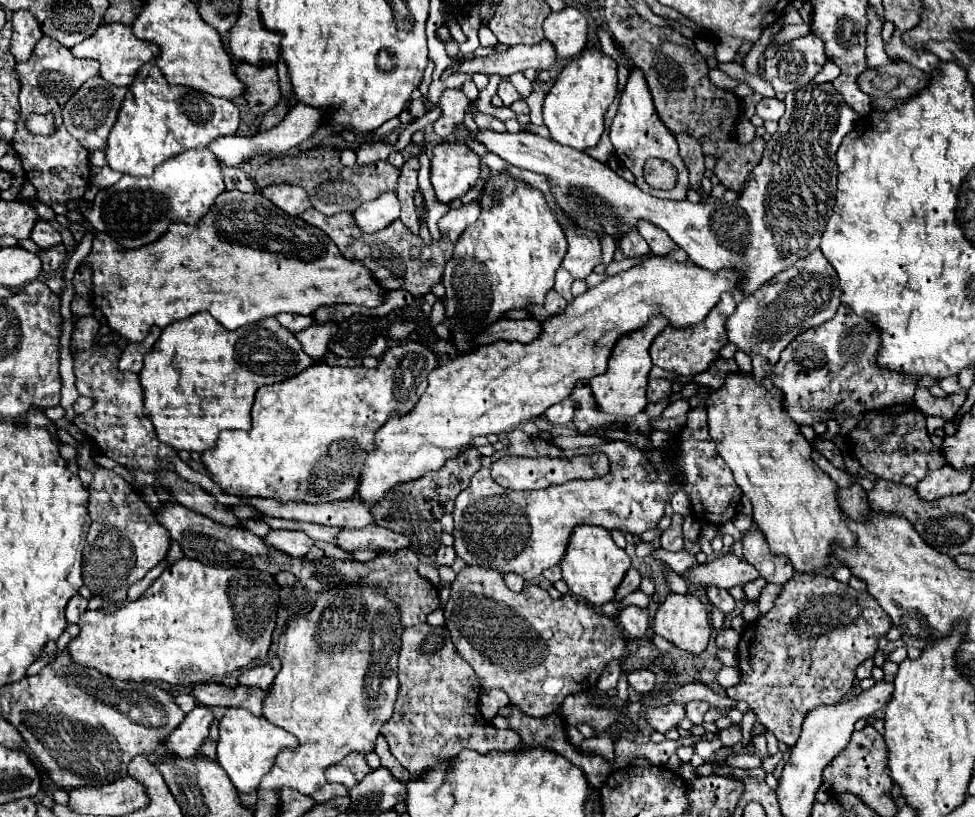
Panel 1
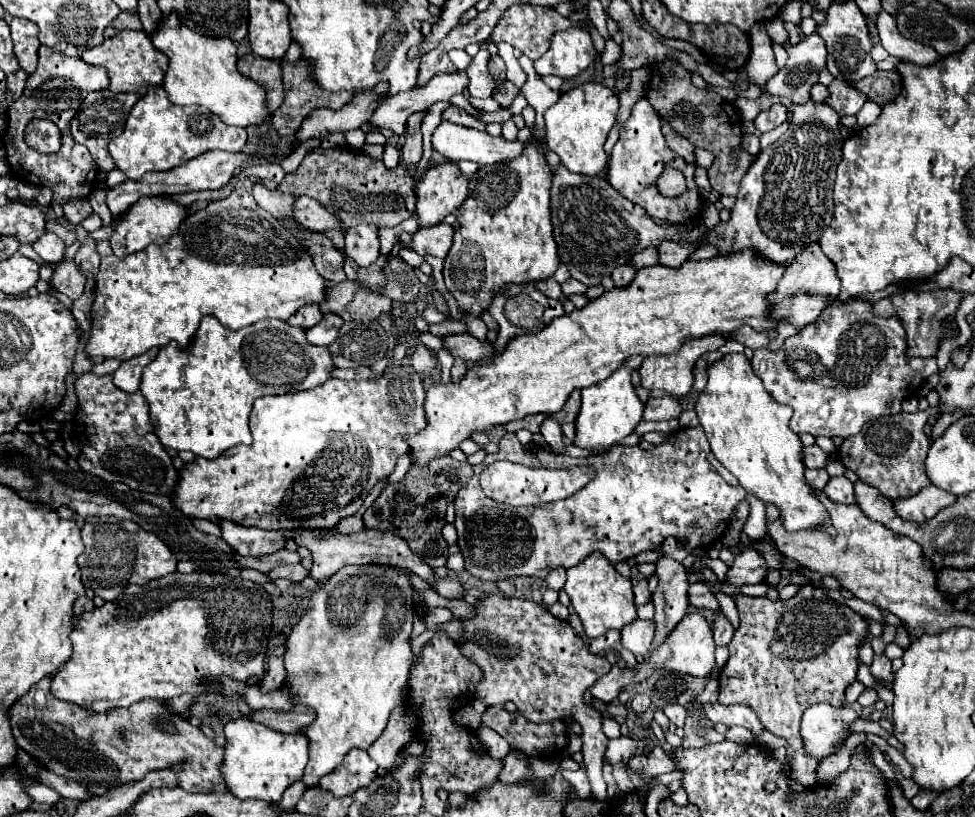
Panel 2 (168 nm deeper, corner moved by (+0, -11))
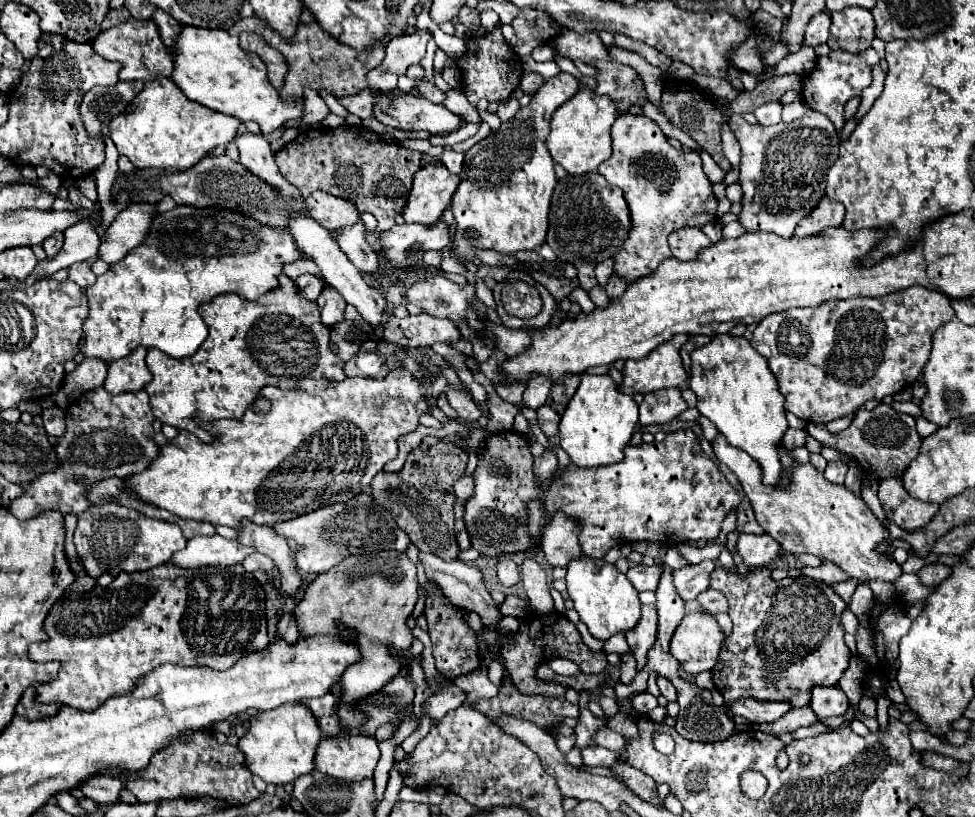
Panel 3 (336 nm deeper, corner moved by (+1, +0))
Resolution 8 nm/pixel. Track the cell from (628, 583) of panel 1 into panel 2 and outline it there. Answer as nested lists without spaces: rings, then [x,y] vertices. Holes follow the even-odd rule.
[[[633,577],[633,593],[635,593],[635,603],[643,605],[647,601],[651,601],[649,589],[647,589],[647,579],[645,577]]]

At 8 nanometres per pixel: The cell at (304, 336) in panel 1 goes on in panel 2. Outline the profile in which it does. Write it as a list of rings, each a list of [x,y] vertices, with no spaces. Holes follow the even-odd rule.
[[[323,315],[321,323],[317,323],[315,327],[311,327],[305,335],[307,335],[307,341],[311,345],[319,345],[319,347],[329,347],[335,339],[337,339],[337,333],[343,325],[343,319],[337,317],[337,315]]]

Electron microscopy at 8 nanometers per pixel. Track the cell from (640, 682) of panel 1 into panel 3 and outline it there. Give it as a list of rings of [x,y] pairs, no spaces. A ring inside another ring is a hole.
[[[640,692],[640,694],[636,694],[634,698],[632,698],[632,708],[634,710],[638,710],[638,712],[644,712],[644,714],[648,714],[652,708],[656,708],[658,706],[658,702],[656,702],[656,698],[650,694],[650,692]]]

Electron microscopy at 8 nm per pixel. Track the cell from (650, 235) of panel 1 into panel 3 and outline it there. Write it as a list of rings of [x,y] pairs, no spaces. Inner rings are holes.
[[[680,228],[668,236],[668,244],[674,258],[696,260],[698,252],[710,246],[710,240],[700,228]]]

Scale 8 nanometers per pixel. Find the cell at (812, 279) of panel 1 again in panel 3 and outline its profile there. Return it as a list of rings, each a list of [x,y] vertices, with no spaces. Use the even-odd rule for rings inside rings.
[[[822,196],[818,206],[814,208],[814,212],[810,212],[810,216],[800,220],[794,236],[804,238],[804,236],[810,236],[810,234],[818,234],[826,228],[840,226],[842,220],[844,220],[844,206],[828,200],[828,196]]]

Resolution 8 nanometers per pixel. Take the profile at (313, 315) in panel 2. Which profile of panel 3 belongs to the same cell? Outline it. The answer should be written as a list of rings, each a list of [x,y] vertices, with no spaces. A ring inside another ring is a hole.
[[[302,274],[302,276],[298,276],[294,282],[296,282],[296,286],[300,288],[300,294],[302,294],[304,298],[308,298],[308,300],[316,300],[318,294],[322,292],[322,288],[326,286],[326,282],[324,282],[322,278],[314,276],[314,274]]]

